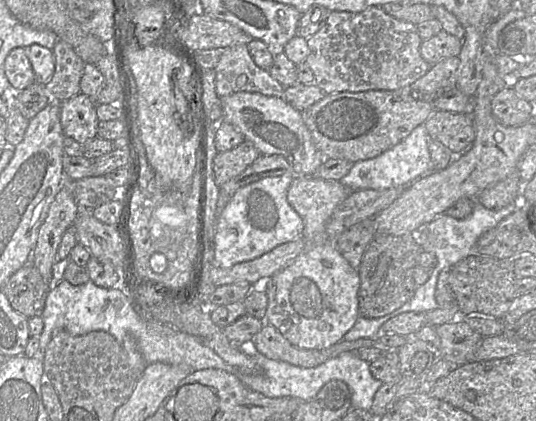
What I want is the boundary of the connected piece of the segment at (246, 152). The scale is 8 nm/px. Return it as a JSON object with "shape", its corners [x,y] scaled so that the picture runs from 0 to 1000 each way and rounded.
{"shape":[[[459,330],[427,359],[407,361],[397,380],[403,437],[410,444],[444,418],[485,368],[476,344]]]}

